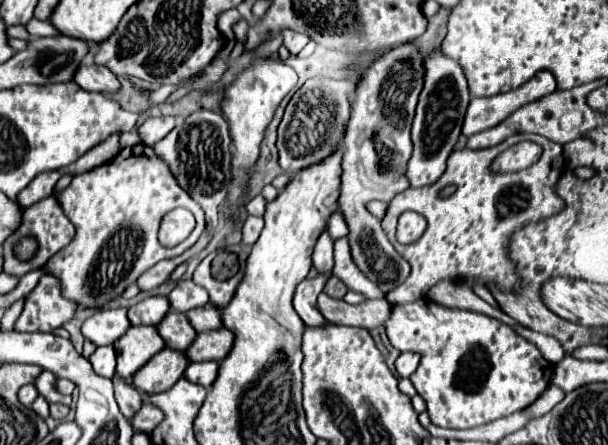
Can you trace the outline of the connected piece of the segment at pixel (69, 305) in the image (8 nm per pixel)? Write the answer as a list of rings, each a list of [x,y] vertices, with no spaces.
[[[44,275],[34,291],[26,297],[22,315],[16,321],[18,331],[54,331],[70,321],[78,305],[62,297],[60,281],[54,275]]]

